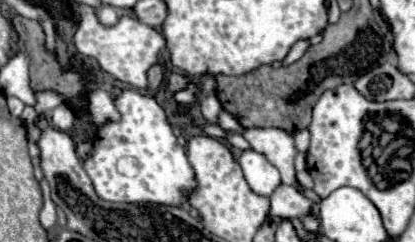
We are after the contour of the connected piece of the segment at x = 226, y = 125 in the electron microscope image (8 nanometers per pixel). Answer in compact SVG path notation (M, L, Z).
M223 111L223 113L219 115L219 127L221 127L221 129L231 129L231 131L235 131L235 133L241 133L241 131L243 131L241 125L239 125L239 121L233 119L233 115L229 115L227 111Z

